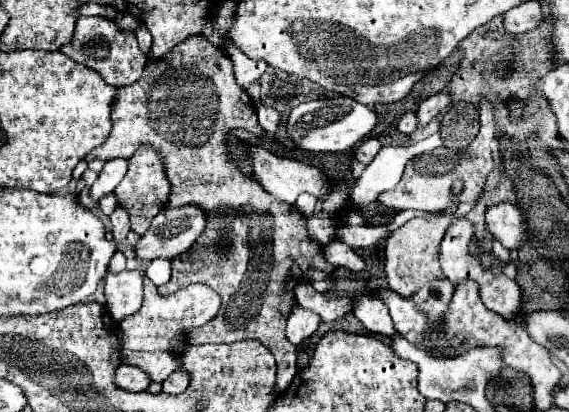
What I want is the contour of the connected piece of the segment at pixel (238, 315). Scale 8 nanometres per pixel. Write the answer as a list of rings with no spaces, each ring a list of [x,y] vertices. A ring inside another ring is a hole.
[[[189,36],[173,50],[169,50],[163,58],[149,62],[143,70],[141,80],[119,88],[115,96],[115,106],[111,112],[113,128],[109,132],[109,140],[101,144],[101,148],[93,148],[85,160],[113,160],[113,158],[131,158],[139,146],[151,144],[159,150],[159,156],[165,164],[165,174],[171,184],[169,200],[165,208],[181,208],[181,206],[199,206],[207,220],[205,232],[195,240],[189,252],[175,256],[171,260],[171,280],[159,286],[159,294],[165,290],[179,290],[191,282],[199,282],[211,286],[221,296],[221,308],[217,316],[201,326],[201,334],[189,334],[189,344],[233,344],[239,340],[255,338],[269,348],[277,360],[277,394],[289,388],[293,376],[297,374],[295,366],[295,346],[285,336],[285,324],[293,310],[295,302],[295,286],[301,282],[305,270],[309,266],[321,270],[335,270],[323,260],[323,250],[309,242],[305,230],[305,216],[295,206],[279,202],[277,198],[269,196],[257,180],[245,176],[231,160],[227,150],[227,136],[233,128],[243,128],[255,136],[263,134],[263,128],[257,120],[253,102],[249,100],[247,92],[235,82],[233,76],[233,62],[225,58],[217,50],[219,60],[215,62],[215,50],[205,46],[203,36]]]

